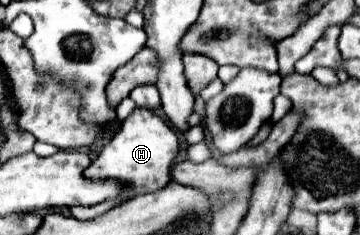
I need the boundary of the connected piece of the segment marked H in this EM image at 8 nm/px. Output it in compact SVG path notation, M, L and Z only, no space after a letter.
M135 108L133 114L121 124L119 132L111 138L111 142L101 150L97 160L85 170L87 178L101 180L101 178L113 178L113 180L123 180L129 182L129 192L125 190L125 198L121 194L117 198L109 198L97 206L89 208L71 208L73 218L97 218L105 214L105 210L111 210L123 200L129 200L137 194L147 194L147 192L157 192L161 186L167 186L171 176L171 166L179 154L179 138L175 130L171 130L165 120L155 116L155 112L145 110L145 108Z

